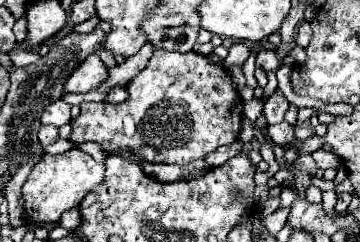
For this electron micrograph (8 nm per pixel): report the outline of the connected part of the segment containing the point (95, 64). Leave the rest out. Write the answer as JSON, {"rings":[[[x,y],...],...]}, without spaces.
{"rings":[[[93,53],[67,79],[65,91],[71,91],[71,93],[87,93],[87,91],[97,89],[107,77],[109,77],[109,69],[103,65],[103,61],[99,59],[99,55]]]}

